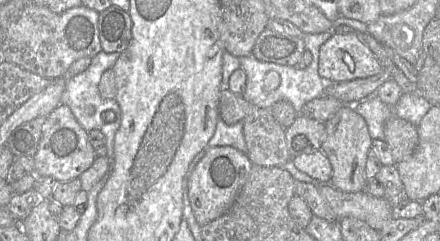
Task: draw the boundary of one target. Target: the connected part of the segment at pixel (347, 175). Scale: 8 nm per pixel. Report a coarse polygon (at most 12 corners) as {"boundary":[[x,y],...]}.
{"boundary":[[343,104],[325,123],[321,150],[330,183],[365,190],[372,139],[365,119]]}

